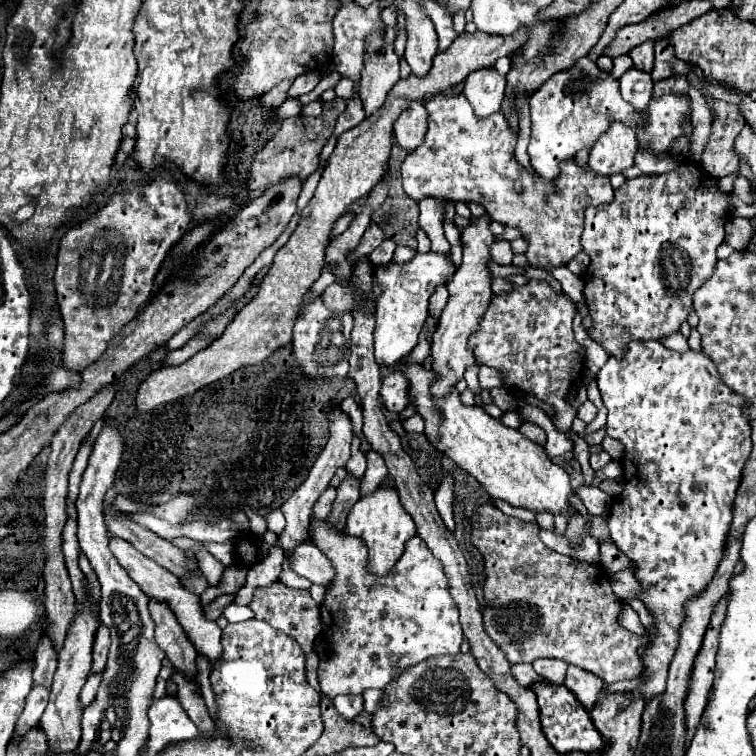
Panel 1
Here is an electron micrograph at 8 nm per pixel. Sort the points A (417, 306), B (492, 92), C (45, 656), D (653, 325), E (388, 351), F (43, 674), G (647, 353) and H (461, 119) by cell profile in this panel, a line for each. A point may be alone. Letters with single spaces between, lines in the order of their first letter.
A E
B
C F
D
G
H

